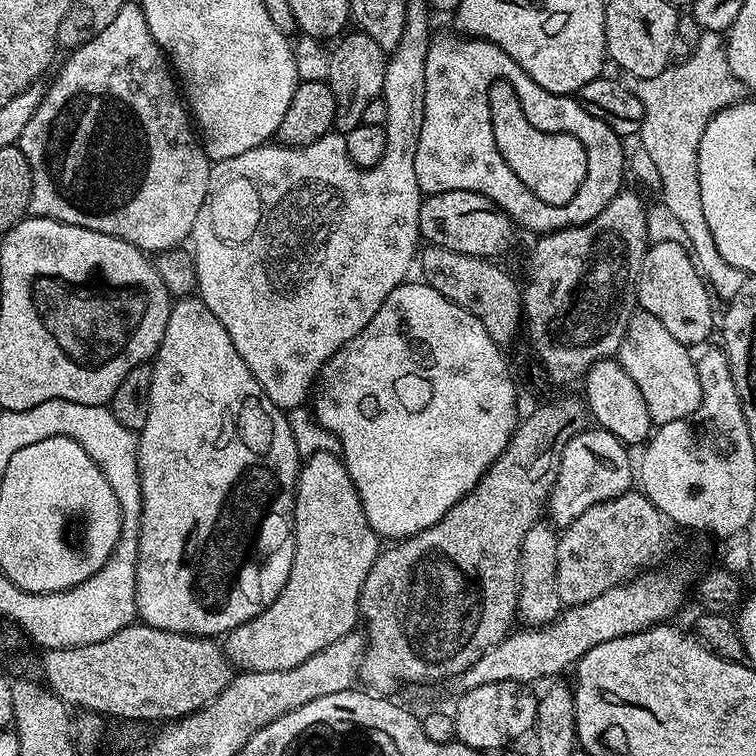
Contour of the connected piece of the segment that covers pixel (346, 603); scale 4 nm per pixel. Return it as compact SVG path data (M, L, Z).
M335 451L316 453L301 463L300 477L296 480L296 505L292 511L292 522L296 526L296 549L286 586L282 586L278 598L274 598L274 602L266 606L262 614L227 633L223 641L224 655L237 669L265 672L302 666L310 654L318 654L318 650L330 646L330 642L338 642L338 638L357 627L362 582L366 582L370 566L374 566L380 557L382 540L370 526L358 490L343 459Z

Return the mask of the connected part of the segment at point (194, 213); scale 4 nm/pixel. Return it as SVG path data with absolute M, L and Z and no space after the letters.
M125 2L114 22L110 22L110 26L106 26L106 30L98 34L98 38L90 38L90 42L75 49L69 56L72 57L60 68L60 77L52 85L47 85L38 110L34 110L34 118L30 118L18 141L19 148L26 156L30 170L33 171L33 194L29 202L31 215L117 236L145 254L159 254L179 249L183 245L180 243L183 240L185 243L191 237L194 218L198 218L198 210L202 210L212 164L203 143L194 131L189 109L178 91L177 77L164 51L158 46L158 42L154 42L154 34L150 34L150 26L146 26L146 14L141 10L139 3Z

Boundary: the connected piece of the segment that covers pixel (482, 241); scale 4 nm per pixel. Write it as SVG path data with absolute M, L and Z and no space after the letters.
M470 190L425 195L420 202L418 226L421 241L427 242L431 247L485 258L500 258L496 256L502 255L511 246L517 232L512 220L493 200Z

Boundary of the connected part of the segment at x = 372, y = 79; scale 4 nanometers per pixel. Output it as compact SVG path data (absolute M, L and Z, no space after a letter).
M349 31L347 34L341 35L335 44L336 49L333 47L328 57L326 83L330 86L336 103L334 128L335 131L343 134L364 123L362 114L366 110L366 105L383 93L388 62L386 53L380 49L378 42L374 42L374 38L370 38L365 32Z

